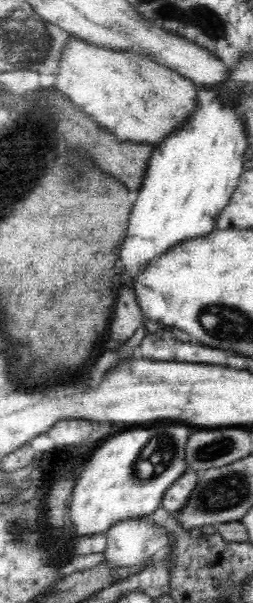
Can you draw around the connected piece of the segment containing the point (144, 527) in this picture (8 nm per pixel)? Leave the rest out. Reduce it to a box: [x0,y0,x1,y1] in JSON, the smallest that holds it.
[102,515,170,569]

